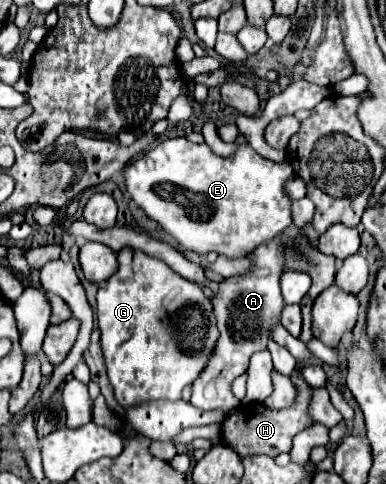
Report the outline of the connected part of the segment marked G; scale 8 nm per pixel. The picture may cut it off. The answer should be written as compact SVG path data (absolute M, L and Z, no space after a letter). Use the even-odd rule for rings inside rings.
M121 248L117 252L117 260L119 260L119 270L97 292L97 320L101 330L101 346L107 364L107 376L115 390L115 396L123 408L155 398L181 398L181 390L187 384L191 384L195 376L199 376L199 372L205 368L209 360L205 352L209 350L211 354L213 344L205 346L203 354L197 356L183 352L175 338L175 328L171 326L171 318L175 318L181 310L191 306L197 306L205 314L211 314L211 302L205 296L205 292L199 288L199 284L183 280L183 276L173 272L163 260L147 256L141 250Z

